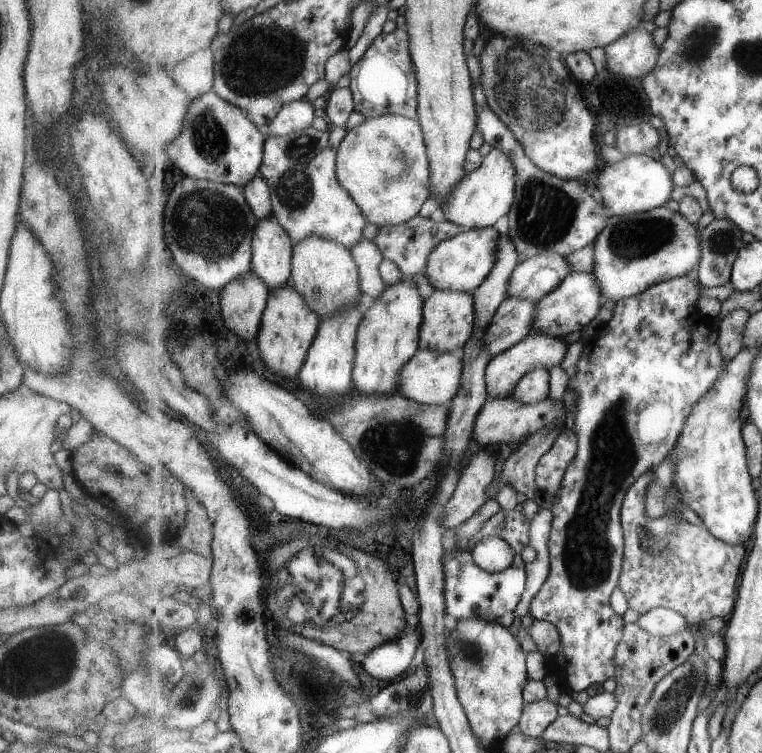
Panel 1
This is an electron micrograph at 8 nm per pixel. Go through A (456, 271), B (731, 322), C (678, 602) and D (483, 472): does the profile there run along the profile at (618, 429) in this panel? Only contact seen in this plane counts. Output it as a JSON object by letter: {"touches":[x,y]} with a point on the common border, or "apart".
{"A":"apart","B":{"touches":[720,349]},"C":{"touches":[622,523]},"D":"apart"}

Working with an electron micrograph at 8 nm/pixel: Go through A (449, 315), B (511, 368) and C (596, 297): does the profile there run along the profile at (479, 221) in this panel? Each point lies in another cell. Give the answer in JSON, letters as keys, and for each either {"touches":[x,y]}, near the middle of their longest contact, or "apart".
{"A":"apart","B":"apart","C":"apart"}

